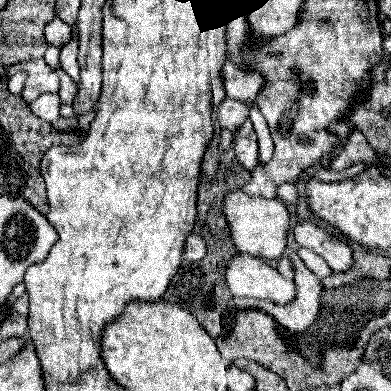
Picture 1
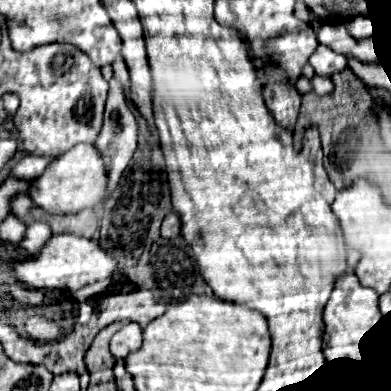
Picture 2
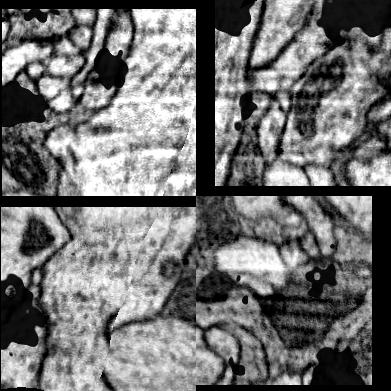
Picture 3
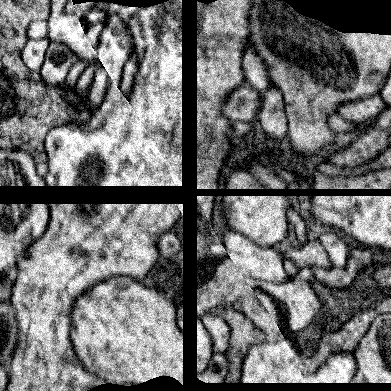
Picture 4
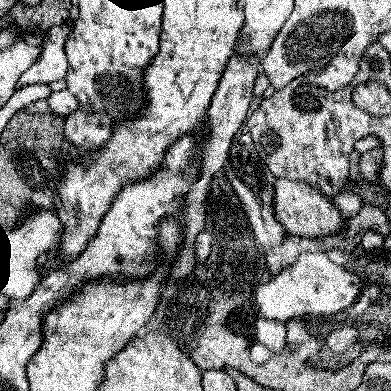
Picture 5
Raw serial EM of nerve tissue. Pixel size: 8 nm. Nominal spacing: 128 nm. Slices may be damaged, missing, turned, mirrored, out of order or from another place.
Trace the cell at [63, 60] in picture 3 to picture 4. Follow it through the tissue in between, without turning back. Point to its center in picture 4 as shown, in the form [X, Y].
[34, 50]

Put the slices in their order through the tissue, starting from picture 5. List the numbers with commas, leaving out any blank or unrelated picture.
5, 2, 3, 1, 4

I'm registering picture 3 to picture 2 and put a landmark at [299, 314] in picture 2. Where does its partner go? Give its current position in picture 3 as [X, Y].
[86, 320]

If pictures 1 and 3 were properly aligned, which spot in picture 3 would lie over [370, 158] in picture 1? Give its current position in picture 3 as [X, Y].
[382, 134]

